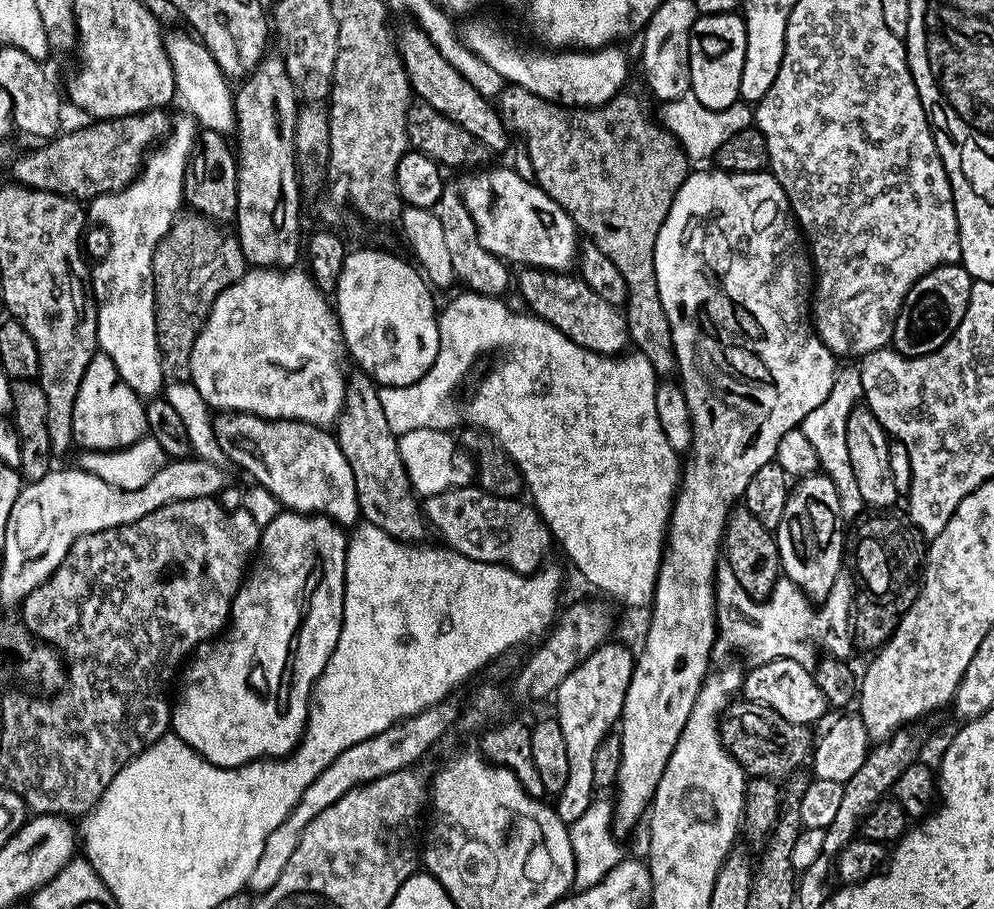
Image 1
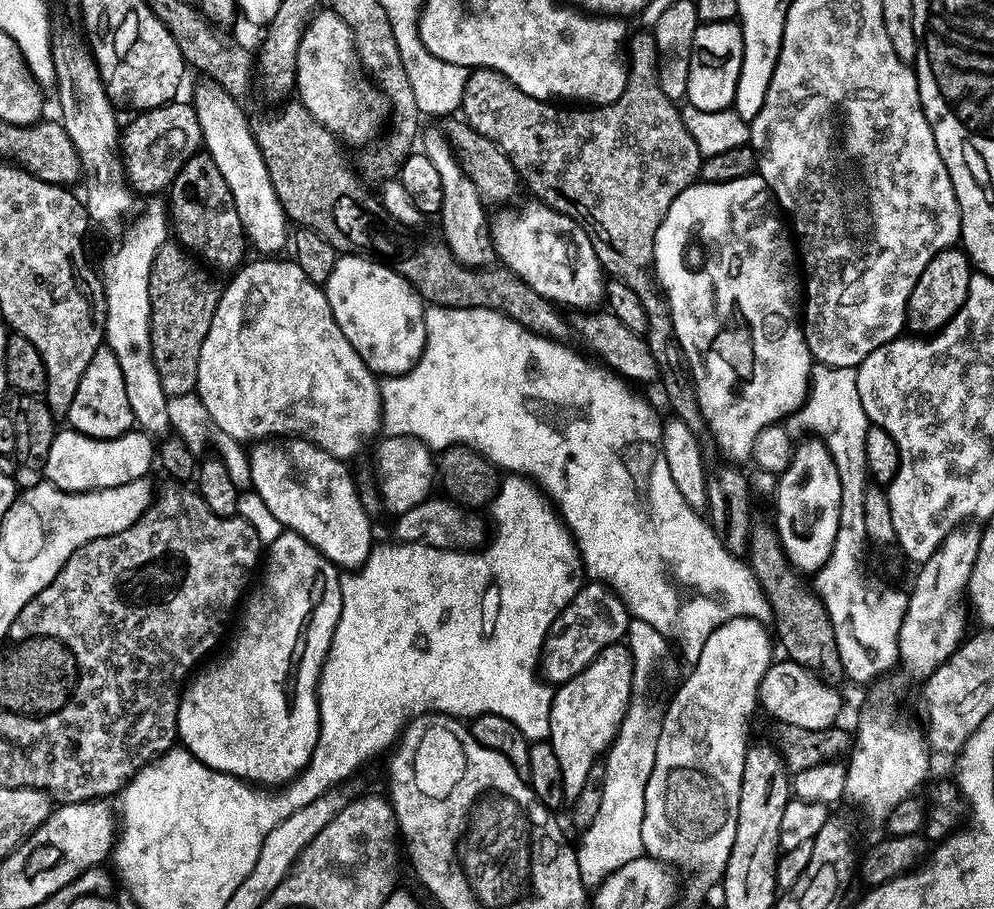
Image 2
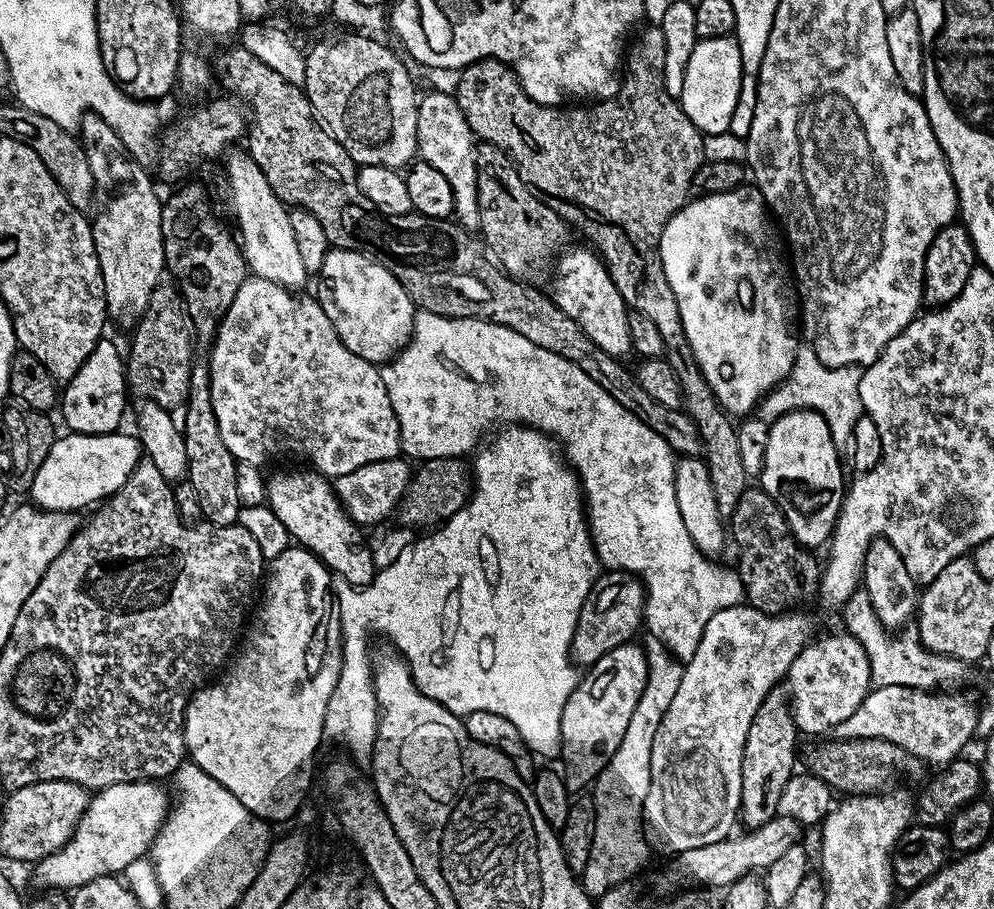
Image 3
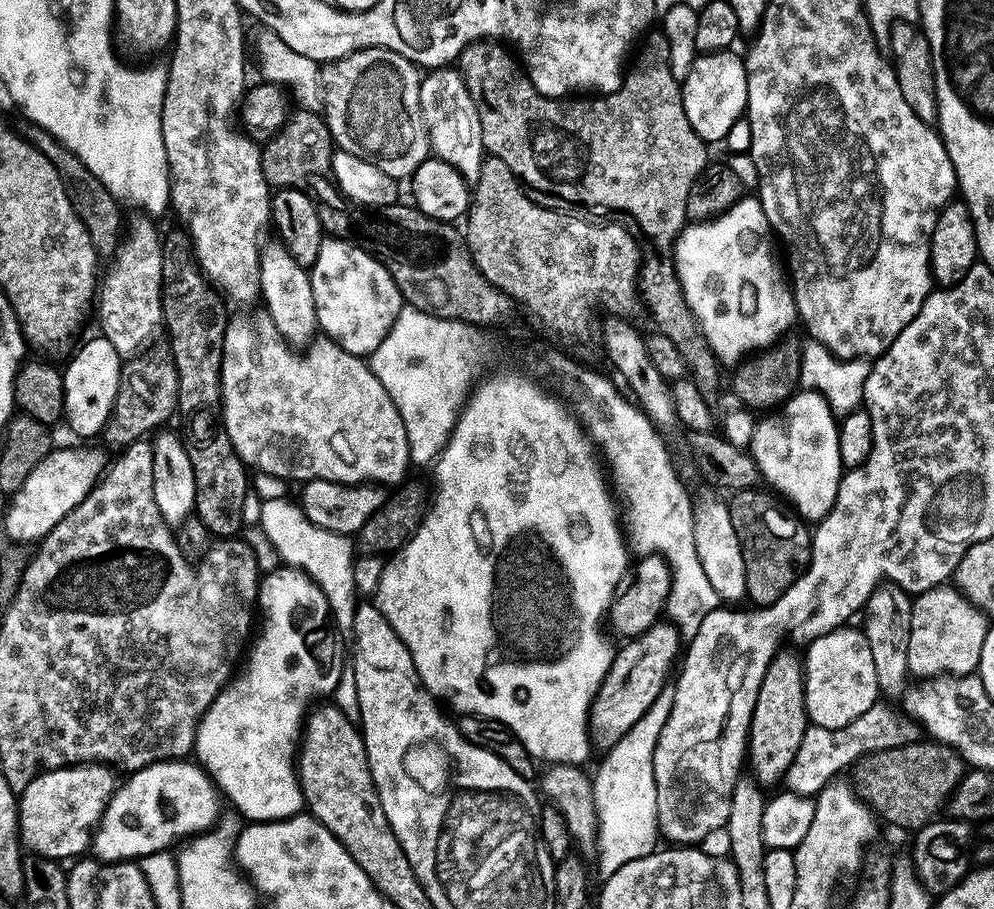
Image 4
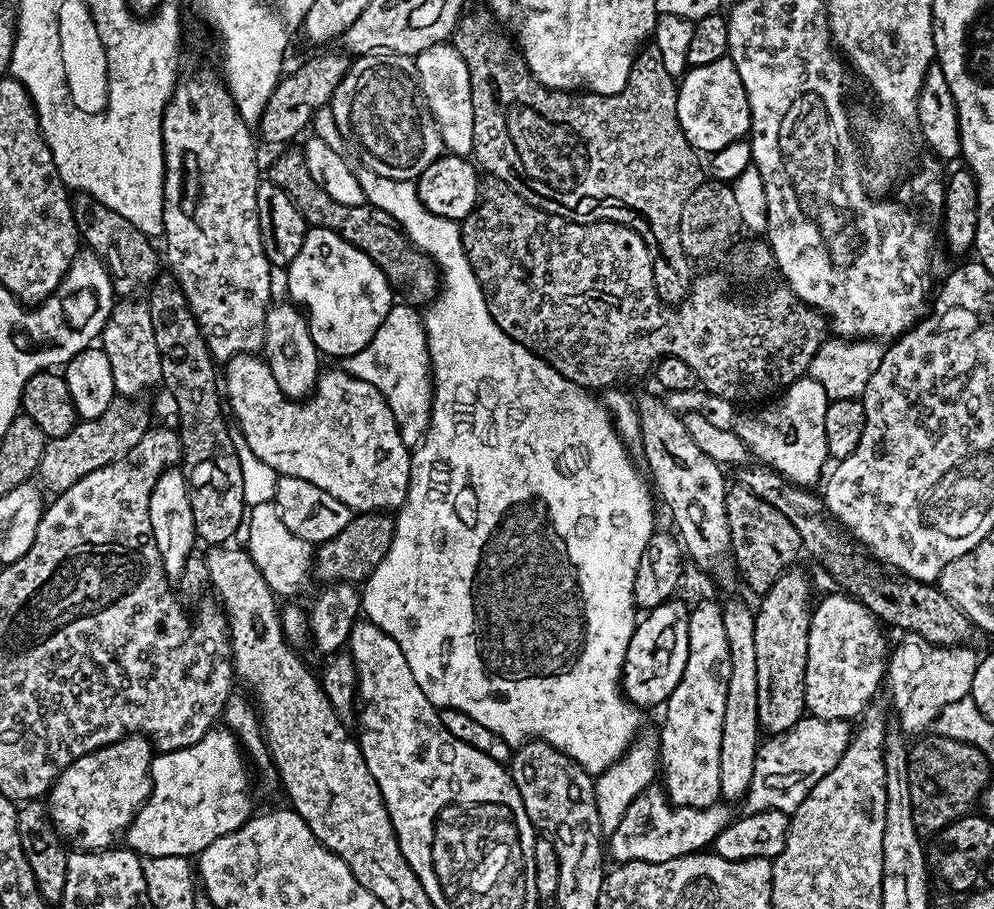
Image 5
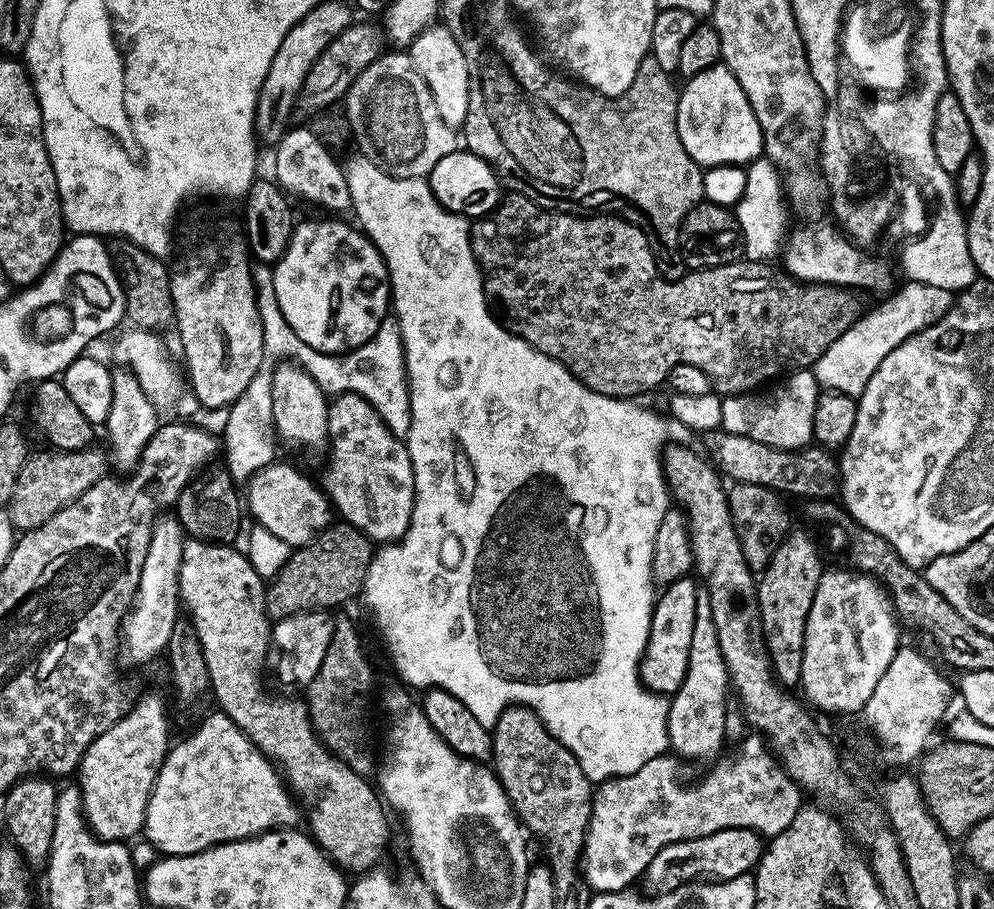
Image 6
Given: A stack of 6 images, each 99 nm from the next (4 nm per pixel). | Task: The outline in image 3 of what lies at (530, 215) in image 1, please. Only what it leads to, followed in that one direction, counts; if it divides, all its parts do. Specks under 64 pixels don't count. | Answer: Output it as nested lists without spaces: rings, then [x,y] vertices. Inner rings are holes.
[[[591,247],[572,248],[561,251],[554,264],[556,277],[552,280],[550,295],[562,311],[570,314],[582,330],[586,330],[589,338],[594,338],[606,354],[617,358],[624,358],[632,352],[630,342],[630,322],[628,321],[629,307],[624,303],[622,294],[618,294],[618,286],[608,273],[608,267]]]

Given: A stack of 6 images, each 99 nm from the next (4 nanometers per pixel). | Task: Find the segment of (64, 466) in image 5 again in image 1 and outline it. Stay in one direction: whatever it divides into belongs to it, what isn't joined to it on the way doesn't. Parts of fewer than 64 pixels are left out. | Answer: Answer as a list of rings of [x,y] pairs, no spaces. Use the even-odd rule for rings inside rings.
[[[189,211],[188,216],[184,215],[177,215],[173,220],[168,233],[158,242],[152,259],[152,281],[156,291],[156,337],[162,370],[168,378],[181,375],[179,372],[182,372],[182,362],[187,361],[188,353],[192,350],[192,341],[198,338],[204,319],[208,317],[208,311],[212,309],[212,303],[216,301],[218,294],[239,282],[246,271],[240,241],[229,229],[228,232],[224,229],[227,227],[201,216],[199,212]]]

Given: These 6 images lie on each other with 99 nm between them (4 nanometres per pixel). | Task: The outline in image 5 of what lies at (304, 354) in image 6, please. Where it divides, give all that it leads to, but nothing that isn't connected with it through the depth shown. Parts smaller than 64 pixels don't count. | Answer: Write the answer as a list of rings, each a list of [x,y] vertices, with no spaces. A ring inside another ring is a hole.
[[[407,302],[393,303],[374,338],[358,354],[347,357],[346,371],[370,382],[388,400],[402,434],[402,442],[410,450],[424,439],[432,420],[432,365],[428,359],[428,336],[424,332],[421,313]]]

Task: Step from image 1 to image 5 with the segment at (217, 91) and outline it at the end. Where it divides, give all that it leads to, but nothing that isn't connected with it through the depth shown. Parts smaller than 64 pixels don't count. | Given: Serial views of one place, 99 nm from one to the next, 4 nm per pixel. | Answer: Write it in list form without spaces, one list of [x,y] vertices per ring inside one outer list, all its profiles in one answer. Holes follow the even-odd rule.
[[[291,302],[273,303],[268,309],[264,327],[263,359],[268,361],[274,380],[289,400],[301,401],[316,387],[322,371],[321,353],[316,351],[314,338],[310,338],[308,318],[297,305]]]

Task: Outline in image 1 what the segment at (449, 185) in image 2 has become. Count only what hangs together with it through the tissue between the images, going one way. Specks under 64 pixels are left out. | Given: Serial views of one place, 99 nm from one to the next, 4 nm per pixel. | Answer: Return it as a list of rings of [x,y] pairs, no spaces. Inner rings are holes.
[[[445,187],[438,198],[435,209],[438,222],[442,222],[442,230],[446,237],[446,246],[450,253],[450,262],[454,265],[457,281],[467,291],[477,292],[483,296],[503,297],[508,288],[509,265],[500,257],[490,254],[482,242],[478,242],[478,226],[474,226],[474,218],[470,218],[470,210],[466,210],[464,199],[455,187]]]

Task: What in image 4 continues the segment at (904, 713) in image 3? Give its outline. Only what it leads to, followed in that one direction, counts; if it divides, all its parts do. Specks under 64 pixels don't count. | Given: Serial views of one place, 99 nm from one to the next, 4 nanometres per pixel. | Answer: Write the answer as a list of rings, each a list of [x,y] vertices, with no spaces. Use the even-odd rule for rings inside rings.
[[[877,702],[866,710],[854,722],[844,728],[817,728],[809,726],[802,738],[802,746],[798,746],[798,754],[794,754],[794,762],[790,762],[790,770],[786,777],[786,788],[799,796],[815,797],[827,784],[833,783],[840,771],[851,769],[856,761],[867,756],[869,752],[881,752],[887,748],[898,748],[902,744],[910,744],[921,739],[922,732],[911,719],[903,718],[891,708],[888,702]]]

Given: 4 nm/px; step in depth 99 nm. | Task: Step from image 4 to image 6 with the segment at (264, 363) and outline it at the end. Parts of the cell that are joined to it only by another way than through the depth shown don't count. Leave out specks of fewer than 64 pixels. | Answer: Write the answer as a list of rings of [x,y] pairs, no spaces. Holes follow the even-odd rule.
[[[345,392],[331,401],[328,440],[332,453],[328,456],[328,473],[322,484],[335,511],[344,515],[343,523],[352,524],[381,545],[404,537],[414,506],[414,470],[407,443],[392,435],[378,410],[353,392]]]

